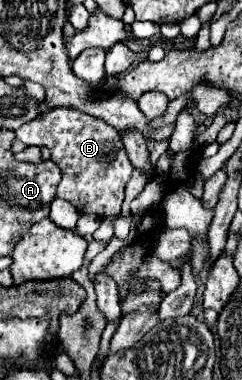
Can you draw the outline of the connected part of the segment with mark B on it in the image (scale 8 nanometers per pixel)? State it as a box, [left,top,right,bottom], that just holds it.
[16,108,132,218]

